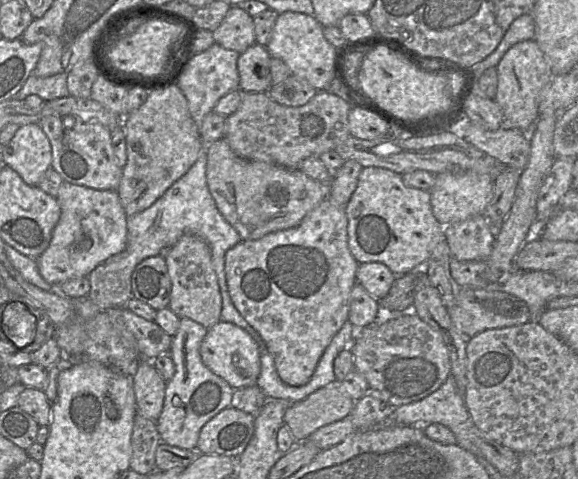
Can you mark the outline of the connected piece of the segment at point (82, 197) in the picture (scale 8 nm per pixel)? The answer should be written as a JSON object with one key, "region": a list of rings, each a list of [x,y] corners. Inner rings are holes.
{"region":[[[63,181],[56,200],[60,218],[49,246],[36,258],[39,273],[51,285],[87,277],[102,262],[123,251],[127,243],[127,215],[117,190],[97,190]]]}

